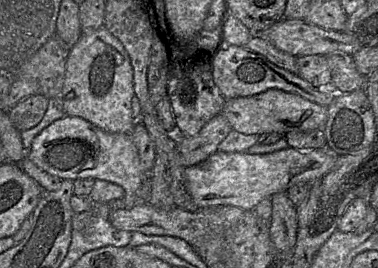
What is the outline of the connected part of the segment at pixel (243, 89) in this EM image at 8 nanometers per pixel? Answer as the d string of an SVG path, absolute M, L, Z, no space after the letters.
M227 45L220 49L212 61L212 75L216 87L225 99L247 97L259 94L271 88L296 93L302 97L327 107L337 92L327 87L315 87L298 74L271 62L265 56L254 53L246 45Z

